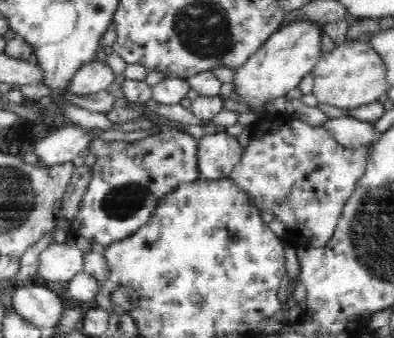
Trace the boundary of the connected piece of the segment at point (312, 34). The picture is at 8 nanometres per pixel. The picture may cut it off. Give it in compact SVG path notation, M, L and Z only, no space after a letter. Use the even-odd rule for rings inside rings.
M295 20L290 24L281 24L241 67L235 70L235 85L239 95L251 105L251 107L265 107L267 99L283 97L293 87L299 85L299 81L312 71L314 65L321 57L321 42L323 25L311 20Z

